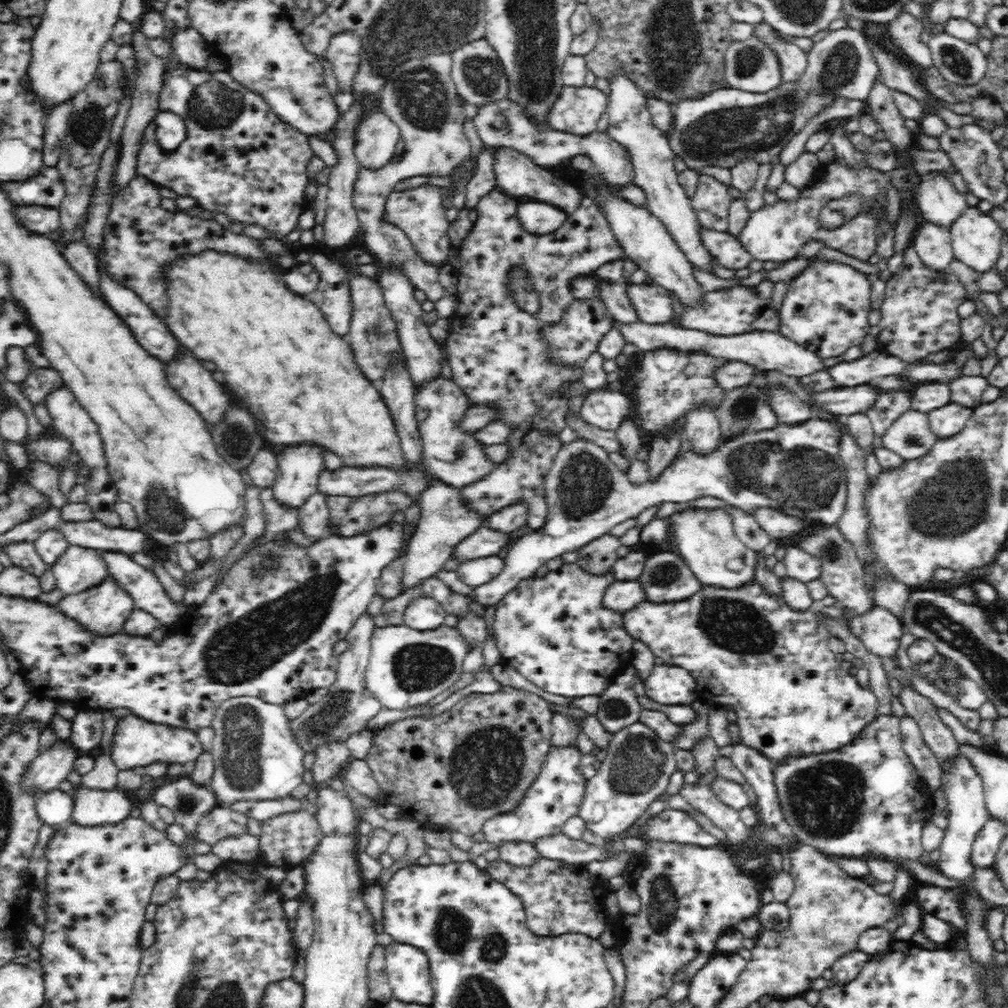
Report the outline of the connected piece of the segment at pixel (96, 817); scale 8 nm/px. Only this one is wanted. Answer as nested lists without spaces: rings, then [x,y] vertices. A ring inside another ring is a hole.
[[[84,784],[73,786],[71,818],[84,826],[114,824],[128,816],[132,804],[120,788],[94,788]]]

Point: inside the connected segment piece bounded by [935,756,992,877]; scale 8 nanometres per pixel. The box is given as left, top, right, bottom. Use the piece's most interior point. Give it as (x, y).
(967, 813)

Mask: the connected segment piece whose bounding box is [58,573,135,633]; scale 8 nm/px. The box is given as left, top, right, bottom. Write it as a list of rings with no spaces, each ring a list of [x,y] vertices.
[[[110,573],[98,584],[82,590],[82,592],[68,594],[58,604],[67,614],[71,614],[73,618],[77,618],[89,628],[97,630],[98,633],[122,632],[128,616],[130,616],[132,610],[135,610],[135,600],[128,593],[127,588]]]

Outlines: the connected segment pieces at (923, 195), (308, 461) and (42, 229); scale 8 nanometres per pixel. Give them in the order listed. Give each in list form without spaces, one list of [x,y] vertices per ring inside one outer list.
[[[930,173],[916,179],[914,202],[924,219],[945,228],[973,208],[947,178]]]
[[[310,444],[283,447],[278,455],[278,476],[269,486],[273,502],[296,512],[314,496],[317,472],[324,467],[320,450]]]
[[[12,205],[13,222],[30,234],[44,235],[60,225],[57,209],[38,206]]]

